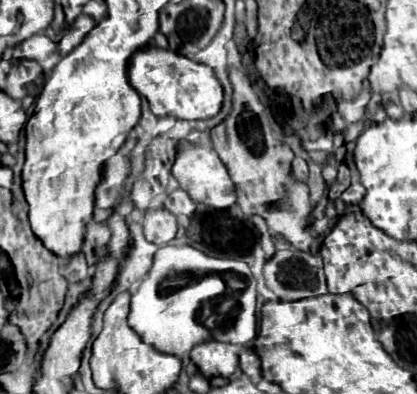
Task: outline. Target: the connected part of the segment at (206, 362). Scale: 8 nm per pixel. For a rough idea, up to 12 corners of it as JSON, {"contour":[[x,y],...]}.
{"contour":[[208,340],[190,358],[206,378],[232,376],[236,344]]}

